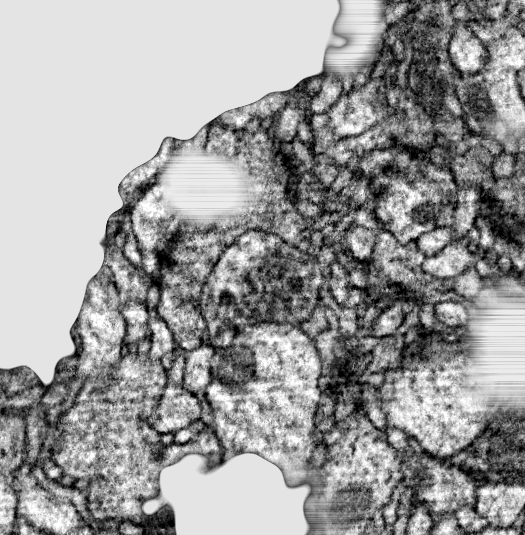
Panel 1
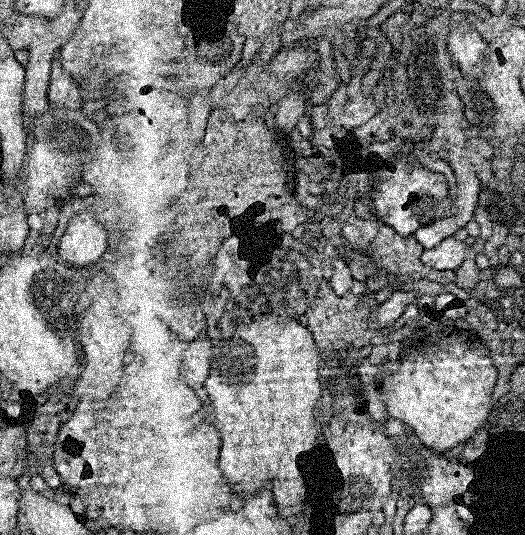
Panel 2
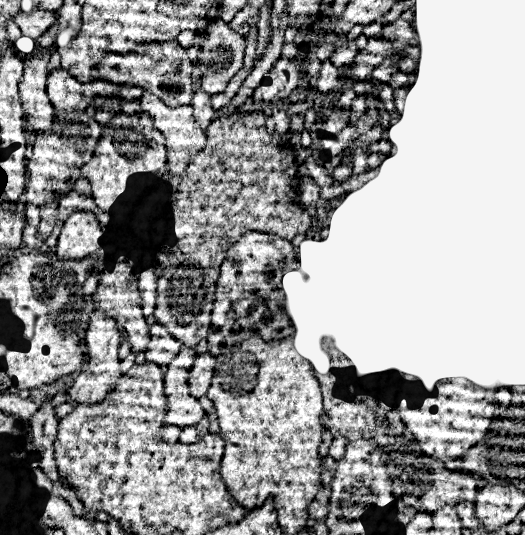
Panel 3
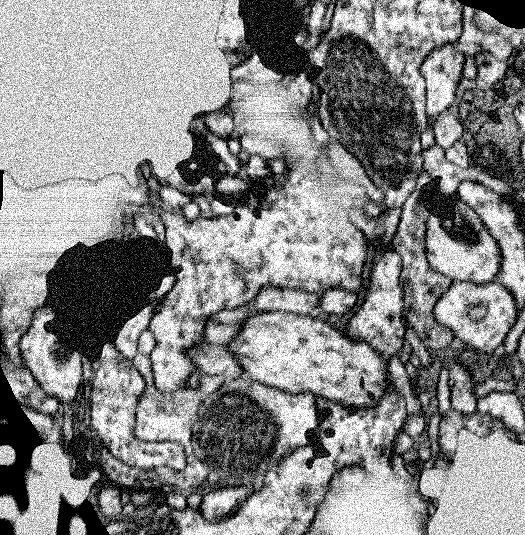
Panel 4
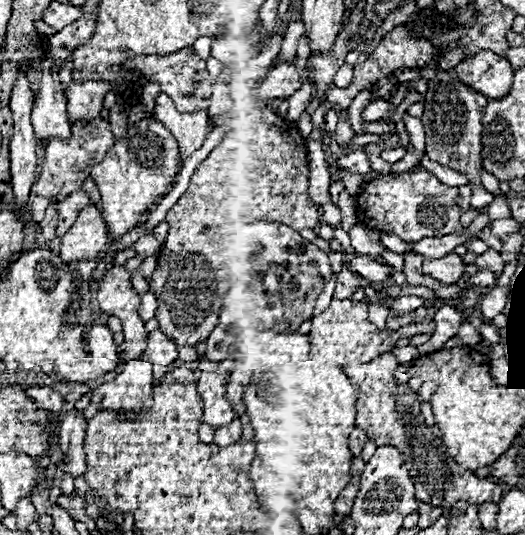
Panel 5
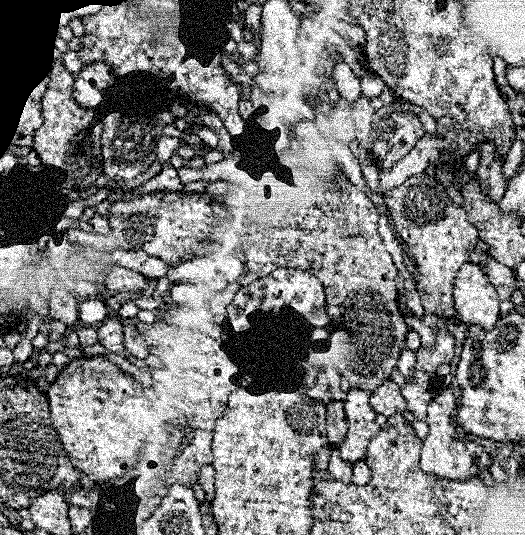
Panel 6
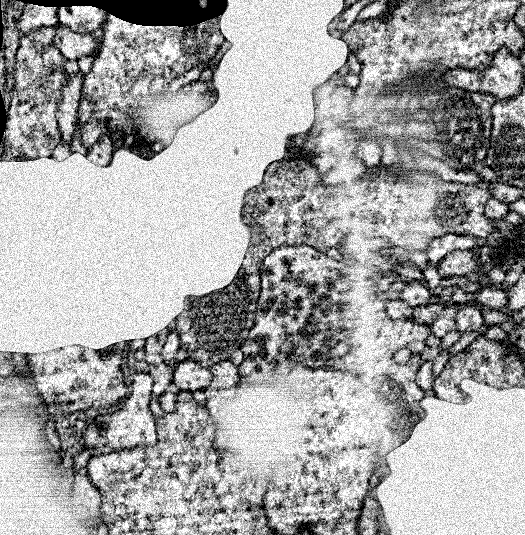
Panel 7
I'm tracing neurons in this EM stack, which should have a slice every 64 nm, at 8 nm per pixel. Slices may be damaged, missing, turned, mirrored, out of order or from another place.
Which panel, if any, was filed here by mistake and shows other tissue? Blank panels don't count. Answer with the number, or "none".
4

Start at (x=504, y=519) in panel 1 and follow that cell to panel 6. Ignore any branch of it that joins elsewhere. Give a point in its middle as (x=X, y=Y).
(x=49, y=512)

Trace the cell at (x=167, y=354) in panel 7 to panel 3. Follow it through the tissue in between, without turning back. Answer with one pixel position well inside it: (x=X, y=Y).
(x=147, y=284)

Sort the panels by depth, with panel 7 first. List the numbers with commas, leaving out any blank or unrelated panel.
7, 6, 5, 3, 2, 1

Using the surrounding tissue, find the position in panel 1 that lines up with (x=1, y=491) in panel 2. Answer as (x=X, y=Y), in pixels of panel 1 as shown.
(x=0, y=483)

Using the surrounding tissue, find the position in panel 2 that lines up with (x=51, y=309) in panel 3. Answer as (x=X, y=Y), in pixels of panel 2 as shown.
(x=52, y=317)

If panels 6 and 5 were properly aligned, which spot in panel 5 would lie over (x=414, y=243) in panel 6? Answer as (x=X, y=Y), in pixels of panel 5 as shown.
(x=154, y=195)

